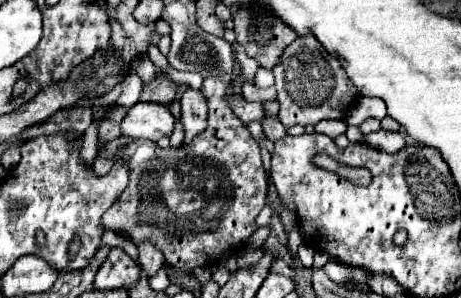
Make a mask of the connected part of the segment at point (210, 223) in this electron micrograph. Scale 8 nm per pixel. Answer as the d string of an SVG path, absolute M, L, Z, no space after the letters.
M230 75L204 79L202 93L206 93L210 107L210 125L204 133L194 137L190 145L178 149L160 149L152 141L138 139L116 153L116 161L120 161L122 157L122 161L130 169L130 183L120 199L104 213L104 227L112 229L132 243L150 239L162 251L164 259L176 269L190 271L196 267L210 267L216 265L222 257L234 255L244 249L258 229L256 217L266 205L268 181L260 159L260 147L256 145L248 127L234 115L230 105L224 101L230 81Z

